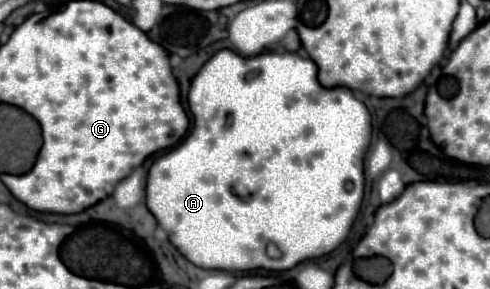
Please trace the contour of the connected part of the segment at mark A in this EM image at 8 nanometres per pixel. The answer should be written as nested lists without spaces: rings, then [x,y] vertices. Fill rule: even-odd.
[[[219,50],[211,60],[205,62],[205,66],[195,76],[195,82],[191,82],[189,90],[189,110],[193,114],[193,126],[187,134],[187,138],[177,144],[173,150],[159,156],[147,178],[147,206],[157,218],[159,226],[169,234],[169,240],[179,248],[179,252],[191,260],[193,264],[201,268],[219,268],[219,270],[233,270],[233,272],[245,272],[245,270],[289,270],[297,266],[303,260],[319,258],[329,252],[333,252],[349,234],[353,220],[361,208],[363,200],[363,158],[371,140],[371,116],[363,102],[359,102],[353,92],[345,86],[335,88],[323,88],[317,82],[317,66],[311,58],[301,58],[297,52],[263,52],[253,58],[243,58],[233,50]],[[273,242],[279,246],[283,256],[279,260],[273,260],[265,254],[267,244]]]

